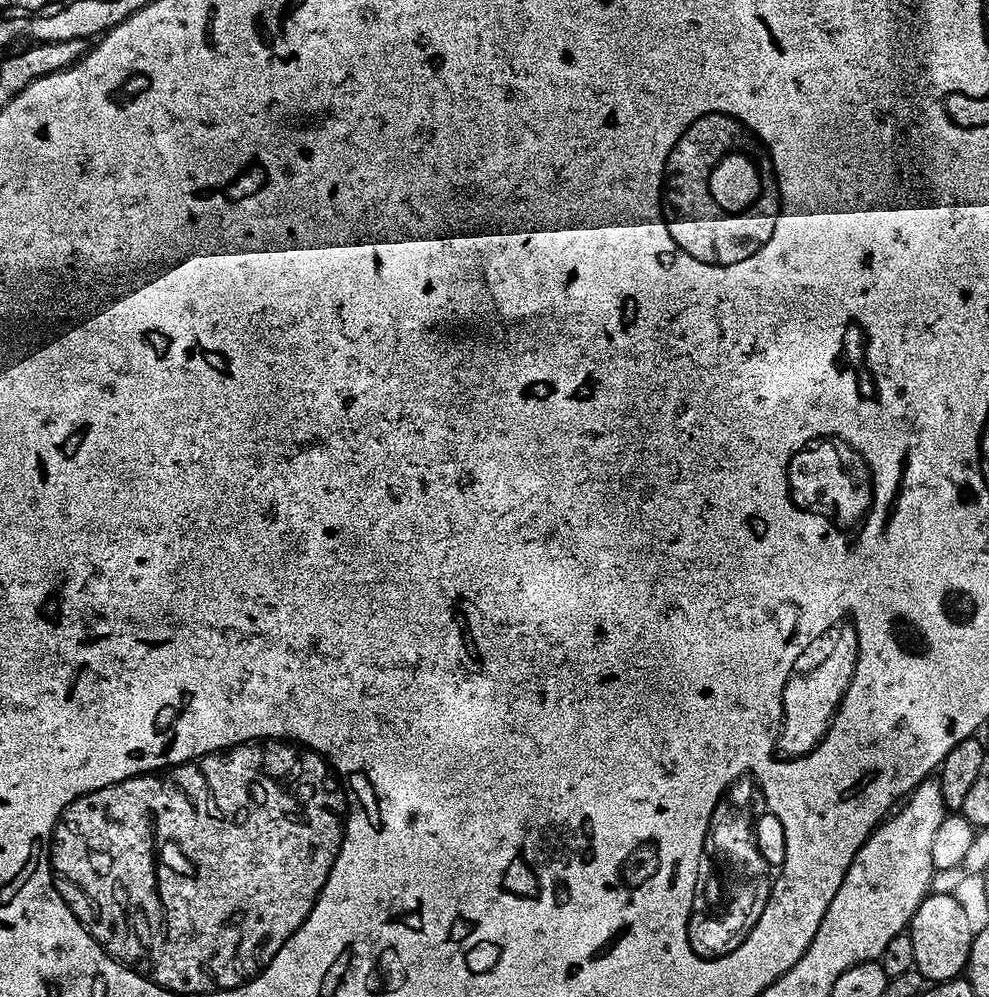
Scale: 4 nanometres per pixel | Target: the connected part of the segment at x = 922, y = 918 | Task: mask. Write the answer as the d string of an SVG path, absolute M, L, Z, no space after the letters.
M932 892L925 896L912 915L910 935L914 942L915 969L925 981L955 980L967 969L973 934L961 903L953 895Z

